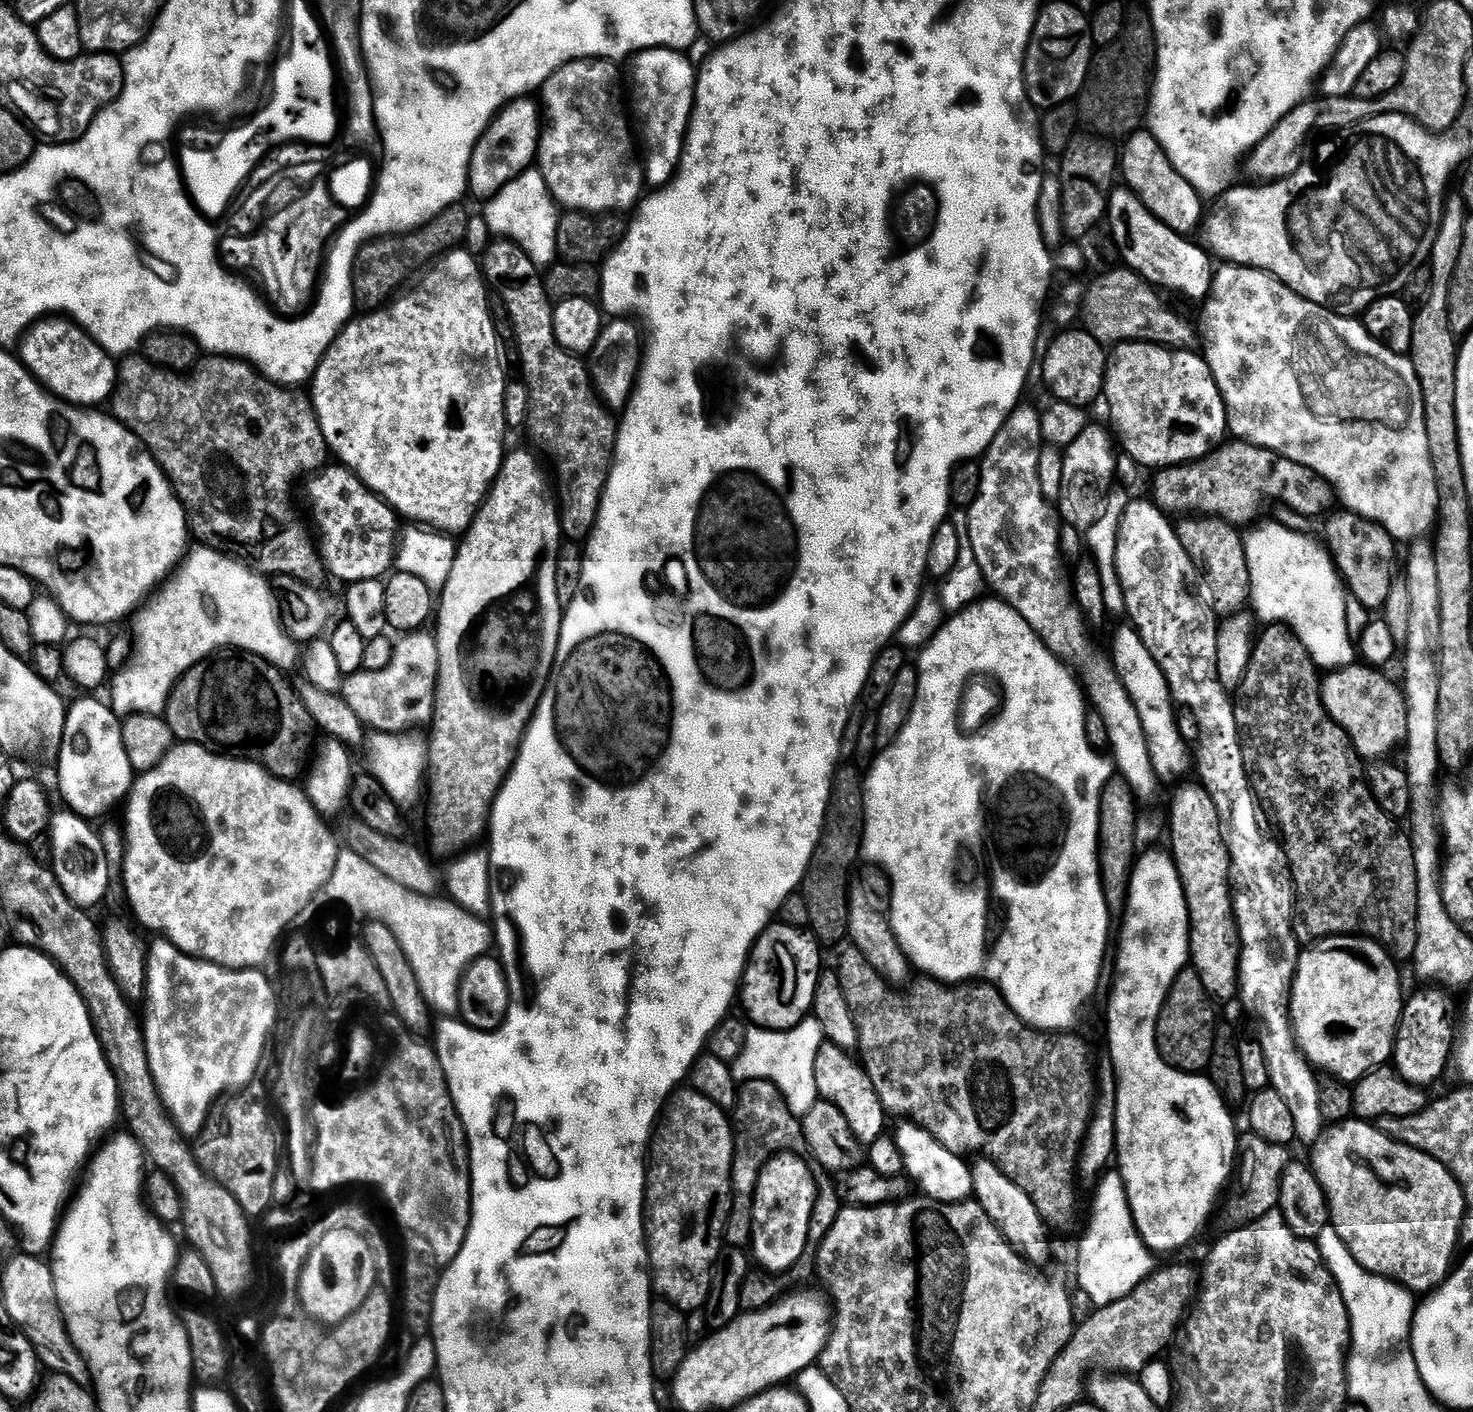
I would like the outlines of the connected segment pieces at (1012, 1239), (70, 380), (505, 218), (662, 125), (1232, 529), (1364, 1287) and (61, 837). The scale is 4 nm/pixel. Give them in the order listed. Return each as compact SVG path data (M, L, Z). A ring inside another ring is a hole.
M980 1162L980 1165L975 1165L972 1168L972 1187L975 1197L984 1208L984 1215L991 1218L996 1223L998 1230L1017 1252L1033 1266L1044 1266L1040 1264L1048 1264L1052 1260L1052 1244L1048 1241L1048 1232L1050 1233L1049 1225L1042 1218L1042 1214L1038 1210L1038 1206L1034 1206L1034 1202L1022 1189L1016 1185L1010 1178L1006 1178L995 1167L989 1166L987 1163Z
M44 318L19 341L19 359L53 396L77 406L100 406L116 390L118 364L79 324L68 318Z
M529 170L522 173L495 197L487 208L488 224L497 232L497 237L507 238L513 242L528 240L528 244L523 245L524 253L538 266L545 266L544 264L548 263L551 265L557 259L556 234L560 231L561 217L556 216L558 205L552 199L552 191L540 171Z
M645 48L635 53L632 64L632 88L636 91L636 112L644 123L644 136L648 139L646 180L649 185L663 186L676 174L688 126L692 123L692 110L696 107L697 65L687 60L685 53L670 48Z
M1200 514L1195 518L1181 520L1184 521L1175 525L1176 533L1186 554L1190 554L1190 558L1200 569L1204 577L1204 584L1210 586L1217 617L1227 618L1236 615L1249 603L1252 594L1250 566L1246 562L1244 536L1241 529L1237 525L1229 524L1227 520L1221 519L1219 516Z
M1331 1224L1326 1225L1316 1242L1319 1252L1323 1254L1324 1264L1330 1269L1343 1295L1343 1302L1348 1310L1350 1340L1360 1340L1360 1336L1380 1336L1380 1332L1384 1332L1384 1353L1376 1352L1376 1355L1395 1355L1399 1351L1399 1344L1408 1340L1404 1335L1404 1316L1408 1316L1408 1321L1413 1322L1415 1295L1384 1276L1366 1271L1350 1254L1348 1245ZM1396 1316L1400 1316L1400 1324L1396 1324ZM1372 1324L1376 1324L1376 1328L1372 1328Z
M73 812L65 813L62 816L55 815L50 825L52 869L56 873L56 880L62 886L63 892L76 904L77 908L90 910L105 896L112 869L102 848L99 833L94 828L92 830L83 817Z

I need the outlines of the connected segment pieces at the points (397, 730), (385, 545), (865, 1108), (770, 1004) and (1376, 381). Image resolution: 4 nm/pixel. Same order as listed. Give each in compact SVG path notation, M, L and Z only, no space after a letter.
M417 630L397 639L394 647L395 653L387 668L377 672L361 670L342 680L342 697L361 723L377 733L404 734L419 729L416 728L419 724L427 725L431 721L436 707L440 655L435 635L428 630Z
M343 466L332 467L325 467L311 481L312 508L324 535L322 557L327 569L343 582L387 577L393 571L398 556L398 513L367 488L355 472L349 472Z
M825 1042L819 1048L818 1057L815 1059L816 1091L821 1099L830 1101L842 1110L857 1138L868 1146L881 1139L888 1116L863 1065L848 1056L851 1055L837 1044Z
M776 922L765 928L764 933L756 939L738 993L742 1004L744 1000L744 1008L755 1027L786 1032L789 1028L799 1028L801 1022L812 1012L822 971L822 948L805 929L804 932L800 928Z
M1225 263L1215 269L1212 277L1212 288L1208 291L1207 300L1203 301L1204 329L1198 332L1199 339L1204 340L1202 355L1204 361L1210 366L1214 374L1214 382L1224 399L1224 405L1228 408L1228 430L1235 439L1244 440L1248 444L1257 444L1271 452L1277 452L1279 456L1290 458L1290 462L1298 462L1318 475L1336 489L1338 500L1349 512L1355 512L1365 521L1380 524L1381 527L1392 536L1396 542L1419 541L1428 530L1431 531L1435 523L1436 515L1440 507L1438 498L1438 486L1434 478L1434 466L1430 458L1430 446L1426 436L1414 436L1412 434L1426 434L1426 418L1416 418L1418 404L1414 402L1414 392L1408 386L1408 382L1401 375L1394 373L1389 367L1378 362L1377 358L1358 353L1350 348L1334 332L1324 317L1325 309L1313 300L1307 300L1299 292L1288 288L1277 276L1271 276L1260 268L1244 268L1240 264Z

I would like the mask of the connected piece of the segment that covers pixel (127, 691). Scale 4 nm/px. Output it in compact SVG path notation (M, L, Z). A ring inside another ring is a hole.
M193 547L164 581L159 591L135 613L132 622L131 657L110 680L110 707L121 718L137 714L161 715L168 707L168 700L172 697L176 683L194 665L200 664L221 650L239 650L245 654L260 656L281 670L289 670L288 668L296 664L298 644L284 631L284 626L280 623L278 601L271 583L259 572L253 572L248 565L232 559L223 552L216 552L213 548Z

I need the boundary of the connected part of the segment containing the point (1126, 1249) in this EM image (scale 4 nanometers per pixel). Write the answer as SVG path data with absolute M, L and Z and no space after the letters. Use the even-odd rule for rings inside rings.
M1133 1223L1127 1228L1127 1242L1117 1244L1105 1242L1104 1244L1086 1244L1079 1241L1078 1252L1080 1261L1076 1264L1076 1280L1080 1283L1080 1288L1093 1300L1096 1306L1116 1306L1120 1300L1126 1299L1142 1283L1148 1279L1154 1271L1152 1259L1154 1253L1145 1244L1143 1237L1136 1231ZM1132 1240L1132 1244L1128 1241Z

